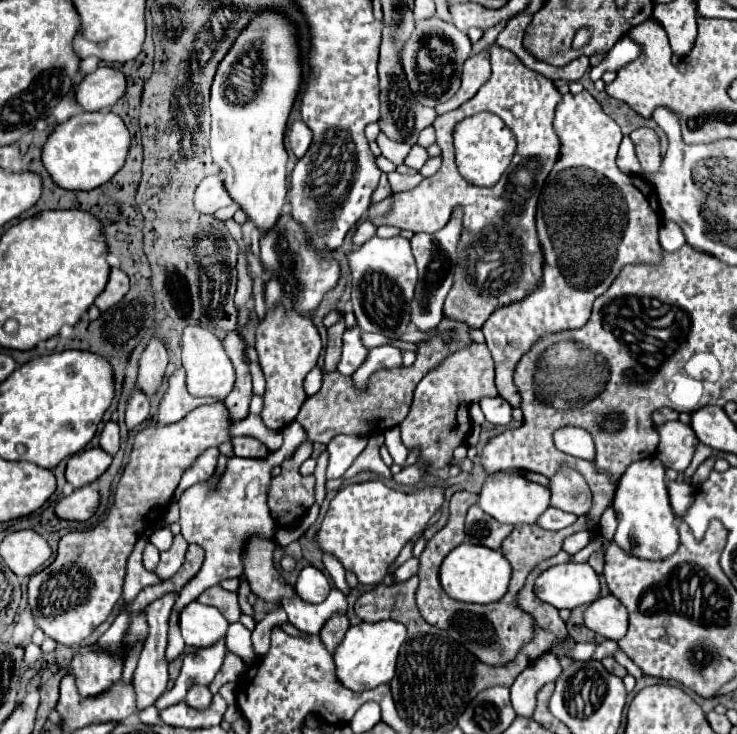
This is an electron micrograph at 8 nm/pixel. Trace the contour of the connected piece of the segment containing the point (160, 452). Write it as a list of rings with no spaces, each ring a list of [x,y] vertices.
[[[215,402],[209,406],[199,406],[193,412],[189,412],[183,420],[169,424],[169,426],[147,426],[135,436],[133,452],[129,456],[129,462],[119,478],[119,484],[115,488],[115,500],[113,506],[103,522],[99,522],[93,530],[87,532],[69,532],[61,538],[59,548],[57,548],[57,558],[51,566],[45,570],[37,572],[29,580],[29,606],[35,616],[35,624],[53,640],[67,644],[67,646],[77,646],[83,642],[91,632],[105,622],[105,618],[111,614],[115,608],[117,600],[121,598],[123,592],[123,582],[125,582],[125,566],[127,558],[135,546],[135,542],[141,538],[141,534],[157,524],[165,516],[165,510],[169,506],[169,500],[173,498],[177,484],[183,476],[183,472],[197,460],[197,456],[207,450],[209,446],[219,446],[225,440],[231,440],[229,436],[229,418],[227,418],[227,408],[223,402]]]

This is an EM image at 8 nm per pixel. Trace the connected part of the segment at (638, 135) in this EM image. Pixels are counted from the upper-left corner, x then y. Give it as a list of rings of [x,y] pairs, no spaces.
[[[643,126],[635,132],[631,132],[629,138],[635,144],[635,152],[637,152],[637,158],[643,166],[643,170],[649,174],[657,172],[661,166],[661,154],[659,154],[659,136],[655,134],[655,130]]]

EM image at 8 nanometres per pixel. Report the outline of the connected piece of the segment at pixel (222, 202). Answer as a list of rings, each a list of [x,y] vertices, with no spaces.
[[[209,176],[201,180],[195,190],[195,210],[201,214],[213,214],[223,206],[231,204],[231,196],[223,190],[223,182],[219,176]]]

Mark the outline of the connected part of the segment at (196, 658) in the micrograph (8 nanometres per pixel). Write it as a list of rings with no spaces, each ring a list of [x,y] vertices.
[[[219,640],[213,646],[187,654],[183,658],[183,668],[179,678],[175,680],[175,686],[157,698],[155,708],[163,710],[167,706],[173,706],[175,702],[185,700],[187,690],[195,684],[201,684],[201,686],[211,684],[211,680],[215,678],[215,674],[223,664],[223,658],[225,658],[225,640]]]

